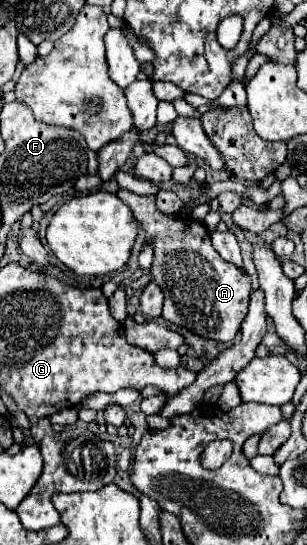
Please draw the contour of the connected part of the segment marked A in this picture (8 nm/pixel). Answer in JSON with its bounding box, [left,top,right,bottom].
[116,189,250,343]

